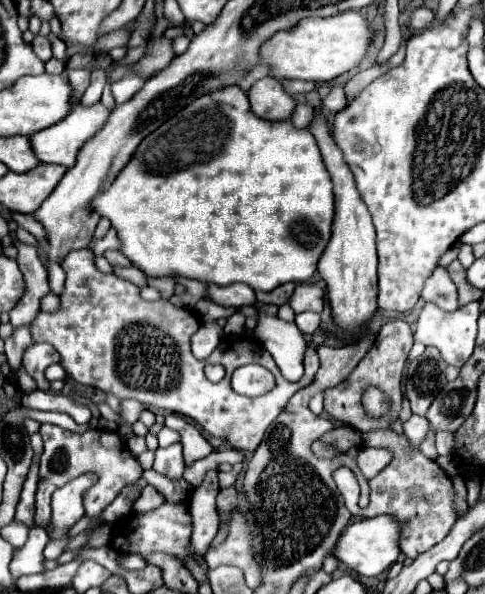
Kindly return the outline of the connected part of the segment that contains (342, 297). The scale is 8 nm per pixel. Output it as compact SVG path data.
M315 111L309 123L309 131L317 139L317 145L323 155L323 163L331 175L335 191L335 219L331 227L331 239L319 259L319 273L327 281L329 303L333 309L335 323L345 331L355 331L367 325L377 309L377 251L375 251L375 231L371 225L369 209L365 207L353 173L345 163L341 149L329 133L329 125L323 113Z

